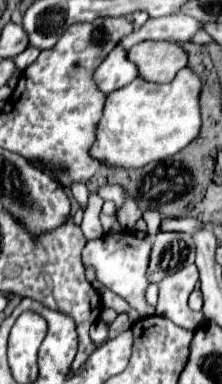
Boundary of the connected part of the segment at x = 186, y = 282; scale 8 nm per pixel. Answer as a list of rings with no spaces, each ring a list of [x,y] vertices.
[[[195,265],[183,267],[181,271],[167,275],[159,285],[157,313],[171,319],[179,327],[195,331],[203,321],[203,313],[195,313],[187,307],[187,299],[199,283],[199,269]]]

